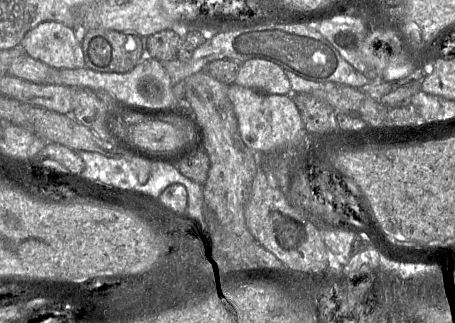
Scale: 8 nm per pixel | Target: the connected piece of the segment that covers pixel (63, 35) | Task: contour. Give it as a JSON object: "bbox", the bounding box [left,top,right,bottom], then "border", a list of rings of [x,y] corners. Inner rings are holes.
{"bbox":[20,22,84,69],"border":[[[42,22],[26,33],[20,46],[24,54],[55,69],[84,67],[83,35],[59,22]]]}

